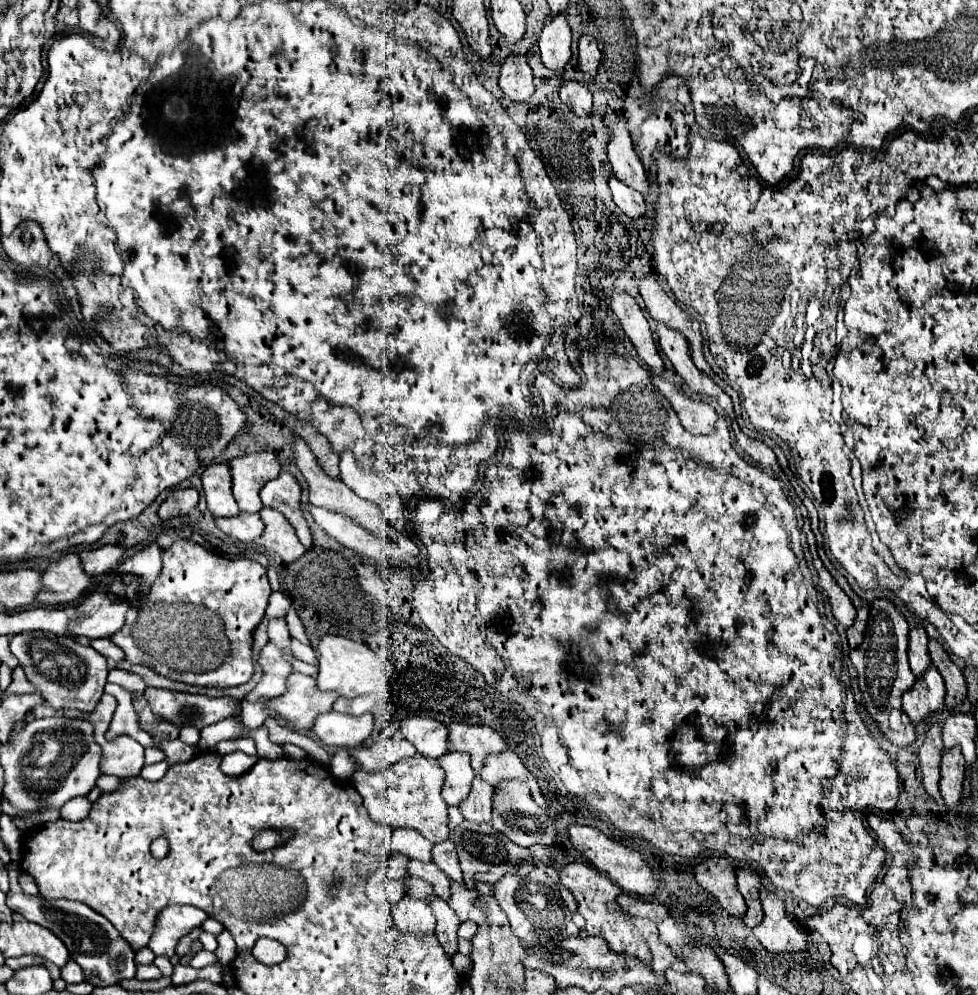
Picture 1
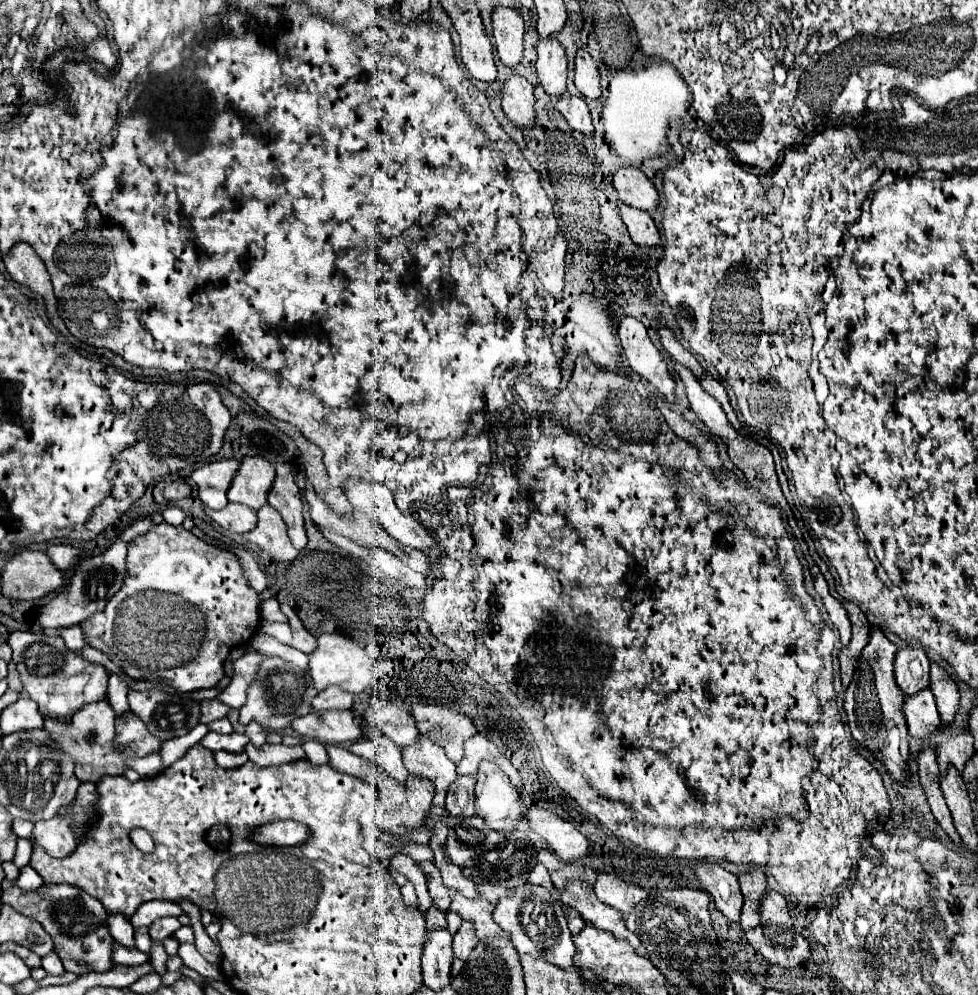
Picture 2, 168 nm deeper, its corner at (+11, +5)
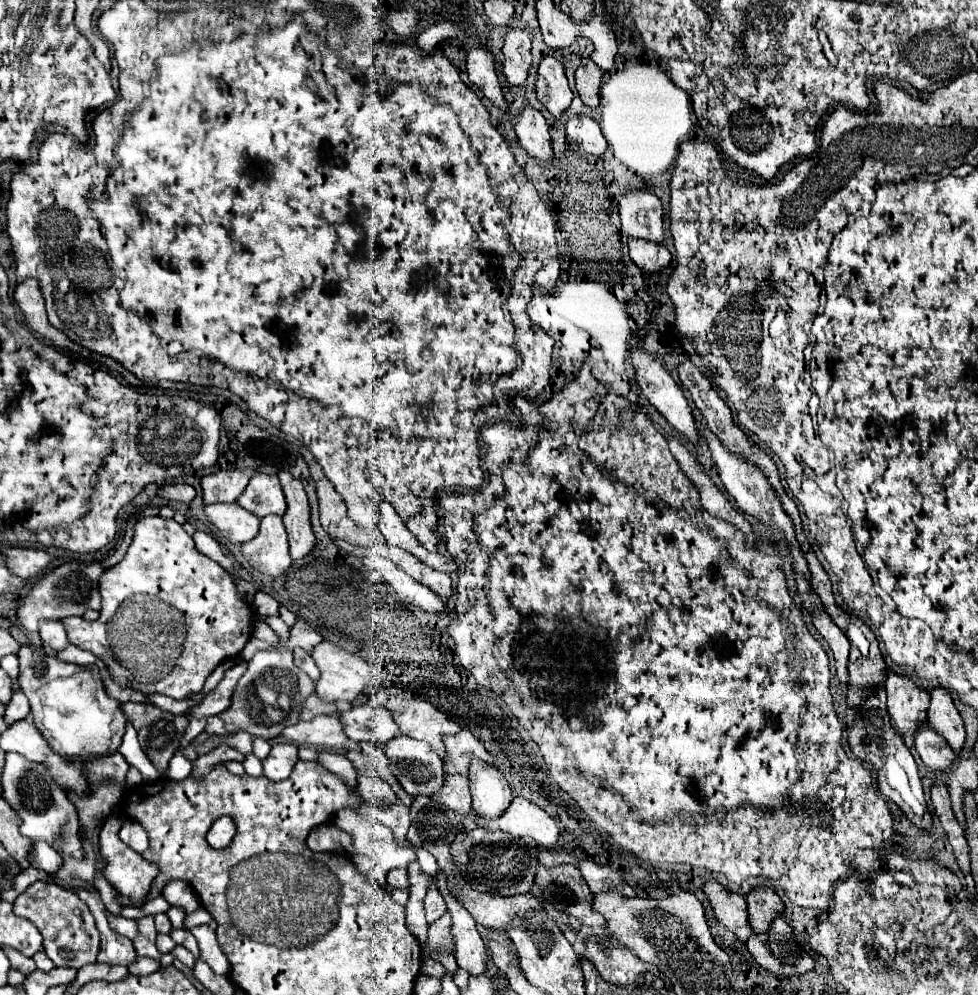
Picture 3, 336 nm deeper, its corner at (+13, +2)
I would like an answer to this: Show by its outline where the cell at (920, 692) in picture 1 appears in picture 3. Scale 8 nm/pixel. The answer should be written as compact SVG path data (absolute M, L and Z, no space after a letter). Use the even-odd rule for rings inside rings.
M922 724L922 728L918 730L914 738L914 748L918 750L922 762L938 772L948 770L956 758L954 750L946 744L946 740L934 734L934 730L928 724Z

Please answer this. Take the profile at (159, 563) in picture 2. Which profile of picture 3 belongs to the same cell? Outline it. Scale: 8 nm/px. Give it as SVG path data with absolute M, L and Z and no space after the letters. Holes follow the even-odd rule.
M162 516L140 518L124 560L102 574L98 590L102 592L102 610L96 622L86 622L84 618L74 616L62 620L68 642L98 656L108 666L116 684L142 694L158 692L184 700L192 692L202 692L202 686L212 670L220 662L236 658L252 638L256 614L252 612L250 604L238 594L230 574L218 562L200 554L192 536L188 536L176 520L166 520ZM112 618L114 642L110 642L106 628Z

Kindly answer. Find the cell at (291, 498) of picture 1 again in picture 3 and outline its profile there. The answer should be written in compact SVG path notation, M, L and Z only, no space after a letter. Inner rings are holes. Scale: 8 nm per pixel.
M280 472L278 478L288 502L288 510L282 520L290 538L290 556L294 560L300 560L316 546L316 536L310 524L310 504L300 480L292 478L288 472Z

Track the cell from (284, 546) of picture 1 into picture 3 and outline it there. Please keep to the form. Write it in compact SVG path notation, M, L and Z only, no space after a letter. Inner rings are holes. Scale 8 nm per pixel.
M266 516L260 524L260 534L242 544L242 554L250 566L268 576L284 574L292 558L288 554L288 534L280 516Z

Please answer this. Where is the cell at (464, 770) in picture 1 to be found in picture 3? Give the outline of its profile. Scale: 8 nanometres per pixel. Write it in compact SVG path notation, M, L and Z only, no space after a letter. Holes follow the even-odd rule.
M400 734L394 740L388 740L384 744L384 754L390 760L390 770L394 772L396 780L402 784L402 788L410 796L420 796L420 794L430 796L430 794L434 794L442 788L442 784L444 784L442 760L426 742L418 742L414 738L408 738L408 736Z

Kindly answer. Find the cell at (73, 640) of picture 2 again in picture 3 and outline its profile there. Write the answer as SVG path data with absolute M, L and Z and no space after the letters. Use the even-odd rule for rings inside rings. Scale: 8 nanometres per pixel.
M42 620L38 634L40 634L42 642L48 644L48 646L50 646L52 650L56 650L56 652L62 650L62 648L66 648L66 644L68 644L66 630L64 630L64 626L62 626L60 622L56 622L56 620Z

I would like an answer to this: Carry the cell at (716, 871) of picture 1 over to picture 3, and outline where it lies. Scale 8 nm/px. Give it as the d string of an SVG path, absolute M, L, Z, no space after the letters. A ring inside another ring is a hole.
M716 880L708 882L704 886L704 892L712 904L714 916L720 924L724 924L728 930L732 930L740 940L748 940L752 934L752 928L748 924L748 912L746 912L746 898L742 894L732 894L726 888L722 888Z

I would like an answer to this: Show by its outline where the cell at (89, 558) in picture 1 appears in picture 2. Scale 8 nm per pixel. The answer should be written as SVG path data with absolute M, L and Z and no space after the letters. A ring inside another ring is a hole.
M50 545L48 547L48 557L50 561L60 569L60 571L68 571L74 561L80 557L80 549L78 547L72 547L72 545Z

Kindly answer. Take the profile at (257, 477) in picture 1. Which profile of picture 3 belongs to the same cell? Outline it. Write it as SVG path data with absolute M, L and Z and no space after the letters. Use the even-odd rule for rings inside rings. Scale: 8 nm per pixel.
M254 474L252 480L248 482L246 490L238 498L238 504L258 518L264 518L268 514L278 514L284 516L286 512L286 498L284 492L280 490L280 480L278 476L270 474Z

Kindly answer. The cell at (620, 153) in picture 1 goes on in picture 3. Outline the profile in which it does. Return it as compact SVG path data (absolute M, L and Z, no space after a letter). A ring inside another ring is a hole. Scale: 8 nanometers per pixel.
M634 190L620 198L622 230L630 238L644 238L650 242L664 240L662 204L652 192Z

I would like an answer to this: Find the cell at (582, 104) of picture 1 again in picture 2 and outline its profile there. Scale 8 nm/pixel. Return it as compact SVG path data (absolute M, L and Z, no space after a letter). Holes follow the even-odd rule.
M566 95L564 99L556 101L556 109L566 117L566 121L572 129L582 131L584 135L590 135L594 131L592 121L590 121L590 111L588 111L588 105L584 99Z

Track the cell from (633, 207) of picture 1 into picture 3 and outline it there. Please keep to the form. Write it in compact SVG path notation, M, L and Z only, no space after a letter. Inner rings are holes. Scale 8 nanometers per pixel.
M630 238L628 246L630 246L630 258L634 260L634 264L650 274L668 268L668 264L672 260L670 252L662 244Z

